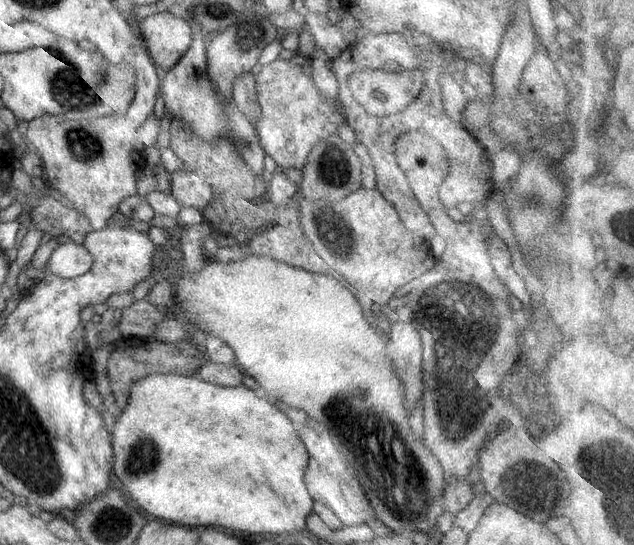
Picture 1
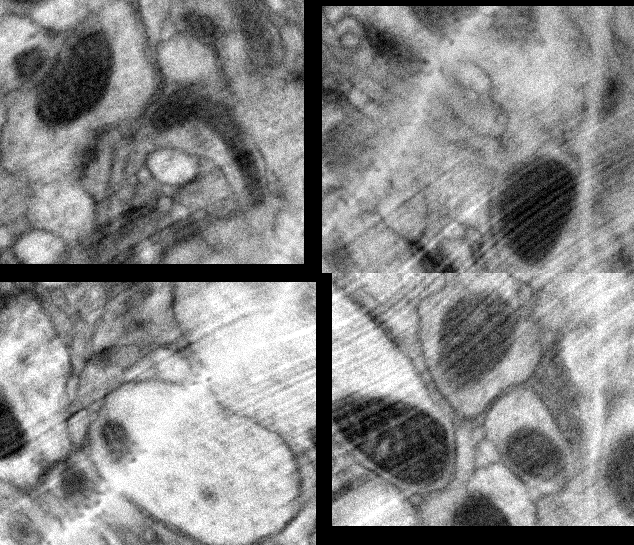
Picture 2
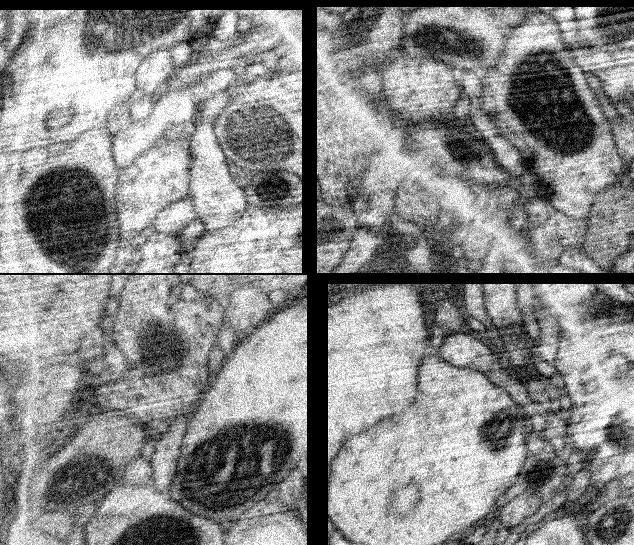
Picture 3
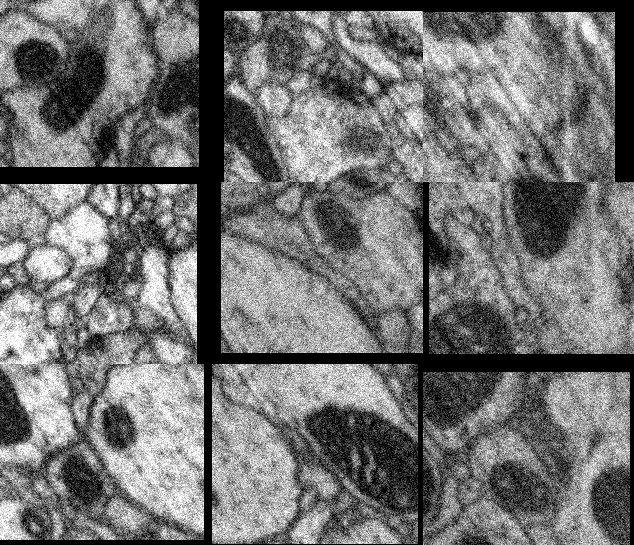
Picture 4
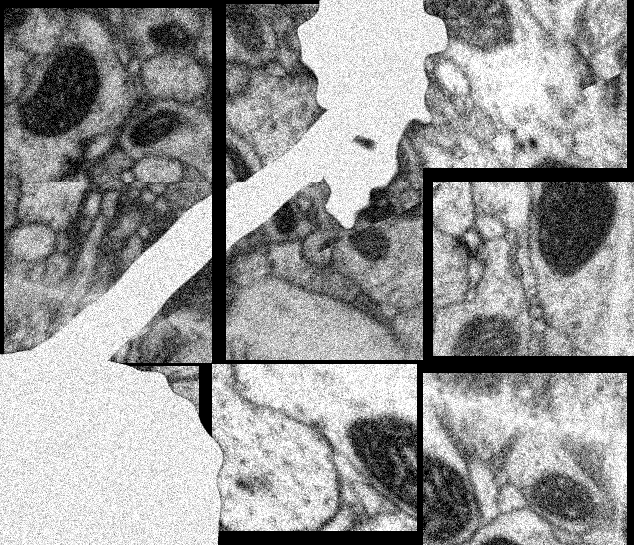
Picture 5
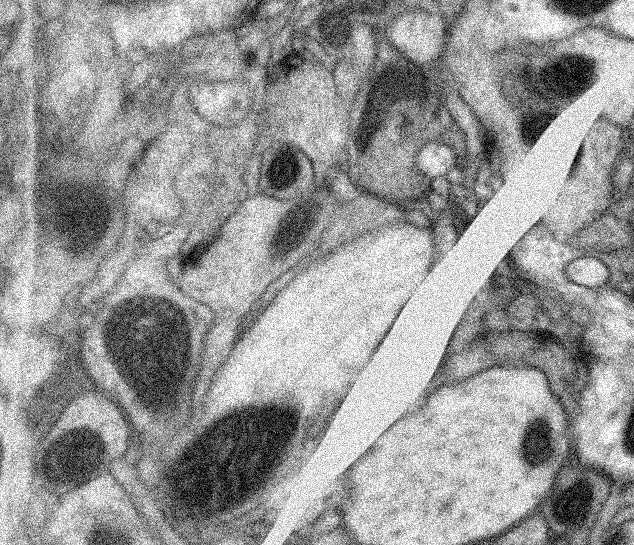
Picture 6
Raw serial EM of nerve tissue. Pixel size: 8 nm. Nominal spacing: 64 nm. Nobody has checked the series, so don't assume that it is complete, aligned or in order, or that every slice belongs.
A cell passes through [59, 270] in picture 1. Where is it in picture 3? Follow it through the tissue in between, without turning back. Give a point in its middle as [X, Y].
[572, 288]

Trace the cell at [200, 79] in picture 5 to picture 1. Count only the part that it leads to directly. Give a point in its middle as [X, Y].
[166, 38]

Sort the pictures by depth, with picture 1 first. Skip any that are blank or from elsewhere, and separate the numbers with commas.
1, 6, 4, 2, 5, 3

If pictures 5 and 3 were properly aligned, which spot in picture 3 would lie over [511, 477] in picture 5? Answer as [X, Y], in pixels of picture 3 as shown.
[140, 453]

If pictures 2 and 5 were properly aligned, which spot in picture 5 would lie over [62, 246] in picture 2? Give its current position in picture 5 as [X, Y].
[50, 238]

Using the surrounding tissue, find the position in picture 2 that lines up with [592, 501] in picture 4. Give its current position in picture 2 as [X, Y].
[601, 469]

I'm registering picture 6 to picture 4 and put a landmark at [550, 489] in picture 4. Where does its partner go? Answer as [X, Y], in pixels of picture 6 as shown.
[40, 457]

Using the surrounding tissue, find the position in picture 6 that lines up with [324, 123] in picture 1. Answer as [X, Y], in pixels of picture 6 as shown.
[284, 125]

